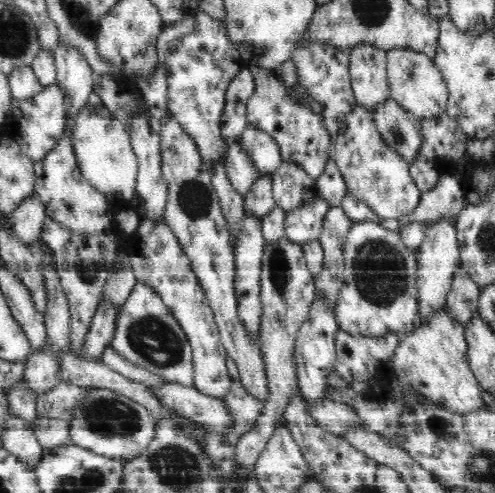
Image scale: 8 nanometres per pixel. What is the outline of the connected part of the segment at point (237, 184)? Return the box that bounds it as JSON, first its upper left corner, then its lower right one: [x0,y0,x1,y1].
[224,139,258,196]

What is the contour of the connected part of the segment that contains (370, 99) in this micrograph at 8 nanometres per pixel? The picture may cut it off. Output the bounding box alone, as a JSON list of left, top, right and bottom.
[349,46,391,114]

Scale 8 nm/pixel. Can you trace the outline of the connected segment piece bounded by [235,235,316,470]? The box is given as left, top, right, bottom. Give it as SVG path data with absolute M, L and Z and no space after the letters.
M286 235L274 246L266 244L261 262L260 288L263 311L260 321L259 344L267 373L269 397L263 403L264 408L253 428L246 434L242 434L242 438L235 446L235 462L245 470L253 470L262 448L272 438L274 428L278 428L282 424L282 414L290 402L290 396L294 396L294 392L299 390L297 367L293 358L295 342L300 327L309 316L316 295L314 277L307 267L305 254L300 244L290 242Z

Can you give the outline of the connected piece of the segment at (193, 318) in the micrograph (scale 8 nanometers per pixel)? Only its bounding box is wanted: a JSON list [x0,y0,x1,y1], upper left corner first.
[129,220,232,398]

